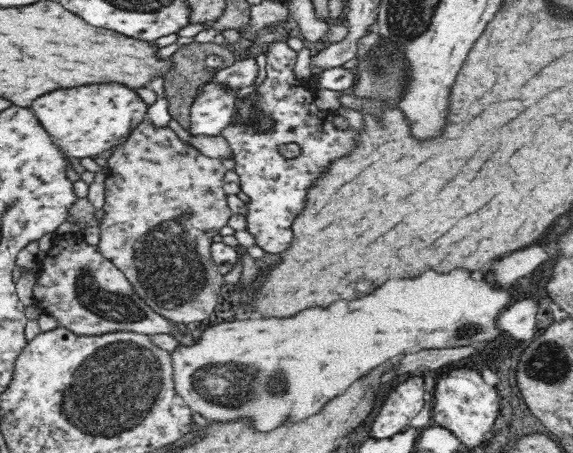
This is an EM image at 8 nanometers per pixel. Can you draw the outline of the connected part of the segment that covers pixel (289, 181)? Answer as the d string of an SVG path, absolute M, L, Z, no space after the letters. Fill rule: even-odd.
M278 41L269 46L265 53L267 78L259 86L256 86L253 106L255 110L261 110L257 116L269 116L273 127L271 131L262 131L256 125L250 123L230 123L221 135L227 140L235 157L235 167L232 172L239 176L239 187L247 194L250 201L246 203L246 230L254 236L256 244L266 252L276 254L286 250L292 240L292 223L302 210L306 202L306 193L309 186L326 170L326 167L335 158L347 155L354 147L357 139L356 130L352 127L339 130L334 127L332 121L326 122L324 116L331 114L328 111L318 110L314 102L315 93L312 93L306 80L298 80L294 74L296 64L296 51L288 47L286 41ZM280 144L298 144L301 153L295 158L286 159L278 153Z

